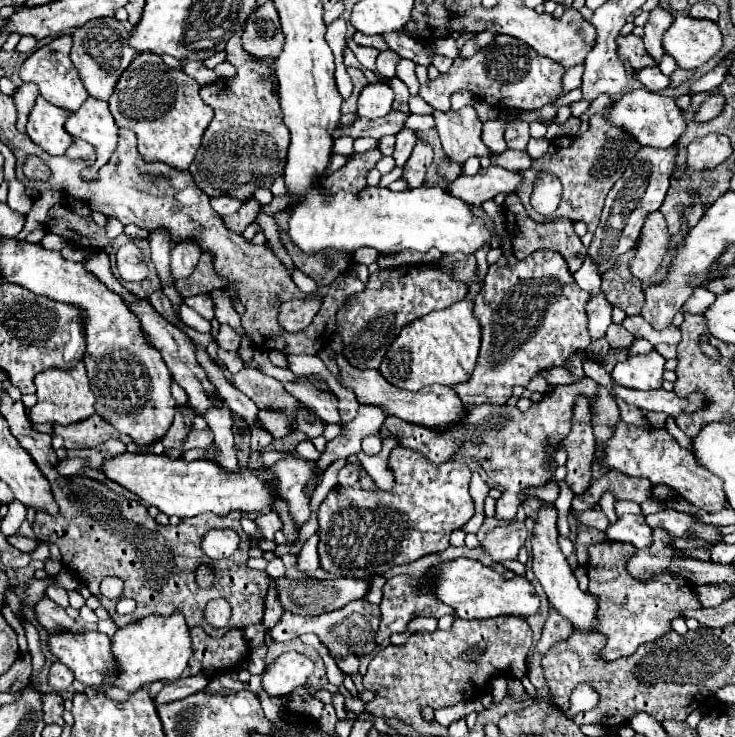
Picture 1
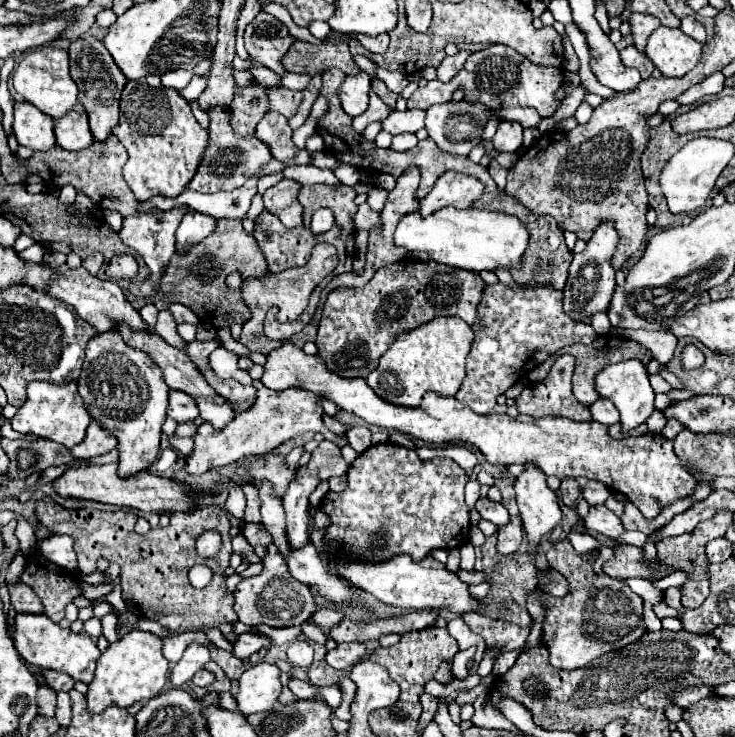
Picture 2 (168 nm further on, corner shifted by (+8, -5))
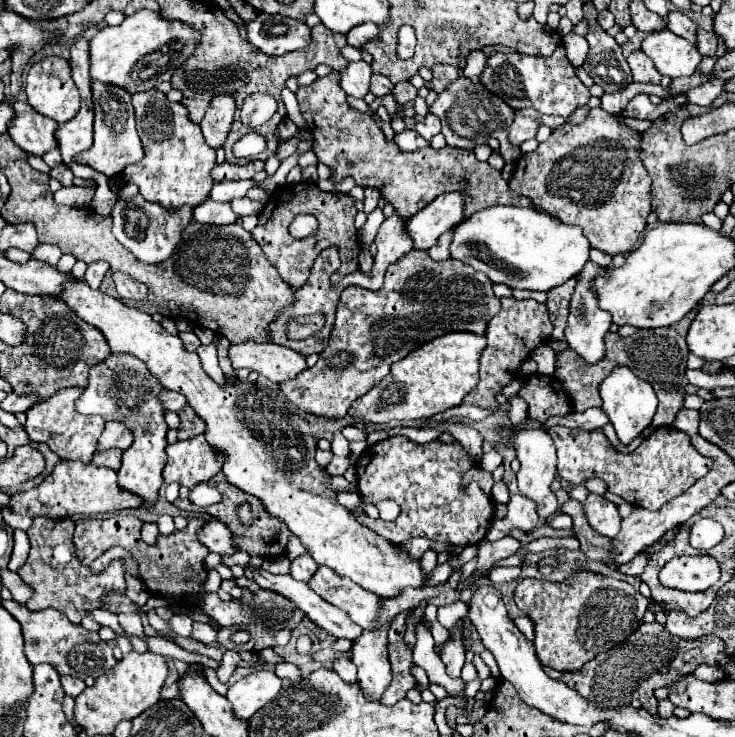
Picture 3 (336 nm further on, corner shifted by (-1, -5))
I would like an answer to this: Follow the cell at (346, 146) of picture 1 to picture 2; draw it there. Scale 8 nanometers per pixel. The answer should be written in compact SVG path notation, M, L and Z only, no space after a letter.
M268 111L256 127L256 137L270 145L270 153L278 161L286 161L290 165L308 165L310 151L298 151L292 143L292 129L288 129L288 121L284 115Z

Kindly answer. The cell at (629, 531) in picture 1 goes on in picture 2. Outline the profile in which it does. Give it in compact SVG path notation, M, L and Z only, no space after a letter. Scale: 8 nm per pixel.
M590 505L590 511L584 521L586 529L598 531L608 537L618 537L624 531L620 519L610 509L606 509L606 505Z

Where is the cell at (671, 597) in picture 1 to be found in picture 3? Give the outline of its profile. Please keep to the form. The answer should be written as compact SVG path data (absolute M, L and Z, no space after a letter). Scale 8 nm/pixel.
M577 569L573 575L569 575L561 583L553 581L537 581L537 579L521 579L515 589L515 603L519 609L523 609L529 619L535 623L535 653L537 659L553 667L557 671L577 671L587 661L591 661L595 655L609 651L611 647L617 647L631 635L631 631L637 631L643 623L643 615L649 607L649 599L643 597L633 585L627 581L619 581L613 577L605 577L601 573L595 573L591 569Z

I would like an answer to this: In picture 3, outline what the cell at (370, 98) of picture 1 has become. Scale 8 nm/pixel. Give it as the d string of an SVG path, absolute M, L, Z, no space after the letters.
M357 61L357 63L349 63L349 67L345 71L341 71L341 87L349 97L355 99L363 99L369 93L369 85L371 85L371 65L365 61Z

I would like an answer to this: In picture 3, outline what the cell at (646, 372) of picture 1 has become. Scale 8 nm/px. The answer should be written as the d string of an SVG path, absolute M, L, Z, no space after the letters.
M615 367L611 375L603 379L599 389L601 389L601 399L603 399L603 411L613 423L621 443L625 445L631 443L637 435L641 435L651 425L657 411L657 395L653 387L645 379L639 379L629 367Z

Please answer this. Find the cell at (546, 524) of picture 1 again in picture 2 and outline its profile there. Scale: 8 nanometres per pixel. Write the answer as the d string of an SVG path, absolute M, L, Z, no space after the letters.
M524 463L524 471L514 479L514 491L530 547L538 549L542 535L560 523L558 497L546 485L546 475L534 463Z

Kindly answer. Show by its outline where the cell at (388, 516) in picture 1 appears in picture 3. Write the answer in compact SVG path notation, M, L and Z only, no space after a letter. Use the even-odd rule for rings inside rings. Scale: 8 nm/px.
M401 435L377 441L357 459L357 489L361 493L361 505L351 511L351 515L391 543L427 537L453 547L473 545L475 541L485 539L489 519L493 519L493 501L479 489L479 485L463 485L463 475L473 465L475 463L457 441L431 441L419 445ZM385 499L391 499L401 507L399 519L371 519L365 513L365 505L377 505Z

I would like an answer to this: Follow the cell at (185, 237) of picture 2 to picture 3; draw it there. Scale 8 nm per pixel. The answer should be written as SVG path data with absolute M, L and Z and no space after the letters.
M203 201L199 207L193 209L193 219L197 223L235 223L237 215L231 211L229 203L219 203L219 201Z

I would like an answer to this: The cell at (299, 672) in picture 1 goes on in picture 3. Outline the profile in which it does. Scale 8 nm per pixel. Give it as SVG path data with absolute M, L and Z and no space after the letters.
M257 667L253 669L253 673L231 685L225 697L231 701L237 717L251 719L251 715L255 715L255 711L271 703L271 699L275 699L279 691L281 679L271 669Z

